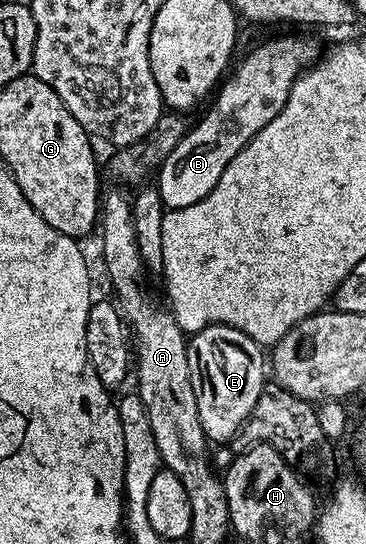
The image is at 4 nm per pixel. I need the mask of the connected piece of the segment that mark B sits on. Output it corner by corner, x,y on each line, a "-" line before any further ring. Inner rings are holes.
276,37
273,41
264,41
257,49
250,50
245,55
244,62
237,67
236,74
232,78
229,76
219,86
215,94
216,106
197,125
195,122
189,128
188,134
181,139
178,147
174,147
174,151
170,151
170,155
161,163
158,170
158,188
165,206
168,209
181,209
201,201
212,190
214,183
222,179
222,171
226,171
230,159
234,159
234,155
238,155
238,151
242,151
246,143
250,143
250,139
254,139
254,135
258,135
258,131
262,131
262,127
266,127
266,123
270,123
270,119
274,119
274,115
282,111
302,70
321,60
321,57
322,48
320,49
318,42
303,41
300,37

